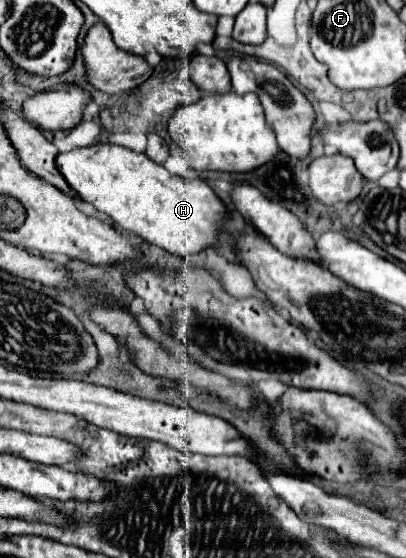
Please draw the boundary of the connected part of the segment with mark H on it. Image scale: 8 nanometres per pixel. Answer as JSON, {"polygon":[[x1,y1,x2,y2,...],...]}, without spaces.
{"polygon":[[95,143,59,153,55,165,83,201,109,215,123,229,133,231,169,253,187,257,215,243,215,231,225,207,203,179,171,175,145,153,135,153,113,143]]}

